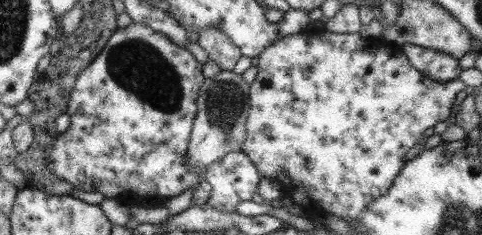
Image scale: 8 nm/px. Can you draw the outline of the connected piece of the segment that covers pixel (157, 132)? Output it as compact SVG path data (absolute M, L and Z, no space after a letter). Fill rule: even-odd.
M130 23L124 28L117 28L103 45L102 51L77 75L74 88L70 93L65 113L69 117L69 126L64 132L60 132L51 143L49 151L49 170L52 177L67 181L78 191L93 191L102 193L106 197L114 198L124 205L148 205L150 201L158 198L170 199L182 193L188 187L197 187L200 181L202 169L191 167L187 164L187 141L190 135L191 125L196 113L195 104L201 83L205 80L201 65L194 56L186 49L170 42L166 36L156 32L143 23Z

